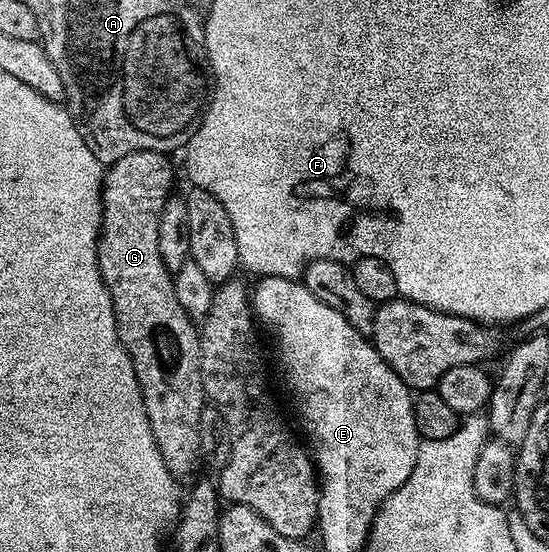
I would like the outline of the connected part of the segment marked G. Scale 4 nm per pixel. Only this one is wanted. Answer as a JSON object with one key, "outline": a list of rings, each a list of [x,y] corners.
{"outline":[[[163,151],[126,153],[126,157],[114,161],[107,170],[105,170],[104,192],[100,194],[100,200],[104,208],[100,214],[100,241],[96,245],[96,252],[98,253],[98,265],[102,273],[102,281],[110,293],[110,301],[112,302],[112,308],[116,314],[118,337],[122,341],[126,353],[132,359],[136,380],[138,381],[140,392],[144,398],[146,417],[150,421],[150,433],[154,433],[154,441],[158,445],[158,453],[162,453],[162,461],[166,461],[166,469],[170,469],[170,473],[174,476],[183,477],[183,475],[188,475],[195,469],[196,463],[199,464],[201,462],[200,446],[202,445],[202,441],[198,438],[198,429],[202,422],[202,409],[206,405],[206,396],[204,394],[204,386],[202,385],[200,333],[197,324],[188,316],[186,309],[182,309],[182,304],[178,302],[178,296],[174,294],[173,272],[168,271],[166,265],[162,265],[162,253],[158,253],[158,221],[162,217],[162,211],[166,205],[166,201],[173,198],[174,191],[172,191],[172,182],[176,179],[175,173],[172,172],[172,163],[168,159],[171,158]]]}

